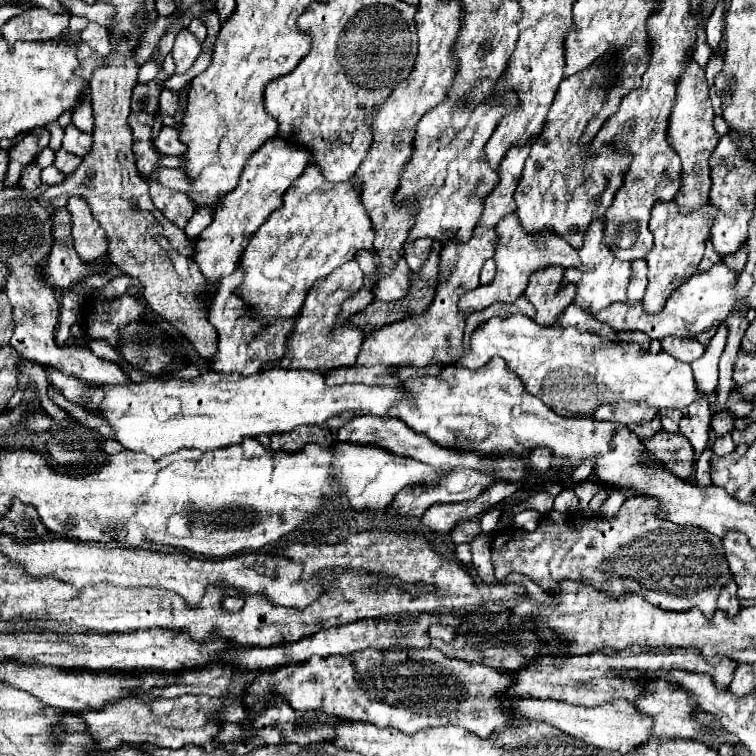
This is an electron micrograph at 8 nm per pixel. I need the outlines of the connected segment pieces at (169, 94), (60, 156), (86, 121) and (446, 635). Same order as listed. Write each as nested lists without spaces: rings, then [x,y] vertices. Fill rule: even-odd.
[[[168,88],[162,90],[162,94],[160,94],[160,112],[162,114],[174,116],[178,110],[178,104],[180,104],[180,92],[168,90]]]
[[[62,148],[56,152],[56,162],[54,162],[54,166],[56,166],[62,174],[72,174],[72,170],[76,170],[78,164],[80,164],[80,156],[70,154],[70,152],[62,150]]]
[[[90,102],[76,106],[74,116],[72,116],[72,124],[76,128],[80,128],[82,132],[92,132],[92,104]]]
[[[432,626],[430,636],[432,636],[432,638],[440,638],[440,640],[444,640],[444,642],[450,642],[450,640],[456,636],[456,630],[452,630],[450,626]]]

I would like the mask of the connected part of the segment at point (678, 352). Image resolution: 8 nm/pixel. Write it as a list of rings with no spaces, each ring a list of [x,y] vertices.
[[[664,338],[662,348],[664,348],[664,352],[668,352],[670,356],[674,356],[682,362],[694,362],[706,350],[704,344],[700,344],[698,340],[692,340],[692,338]]]

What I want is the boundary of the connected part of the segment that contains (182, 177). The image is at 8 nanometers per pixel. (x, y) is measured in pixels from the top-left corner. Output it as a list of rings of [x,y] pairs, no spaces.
[[[157,168],[153,171],[151,179],[161,183],[166,188],[183,193],[188,193],[192,187],[192,180],[188,180],[186,172],[181,168]]]

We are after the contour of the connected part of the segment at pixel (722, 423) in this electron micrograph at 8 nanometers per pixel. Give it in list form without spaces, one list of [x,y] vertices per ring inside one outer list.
[[[714,414],[710,426],[716,432],[716,436],[724,436],[726,432],[732,430],[732,418],[728,414]]]

